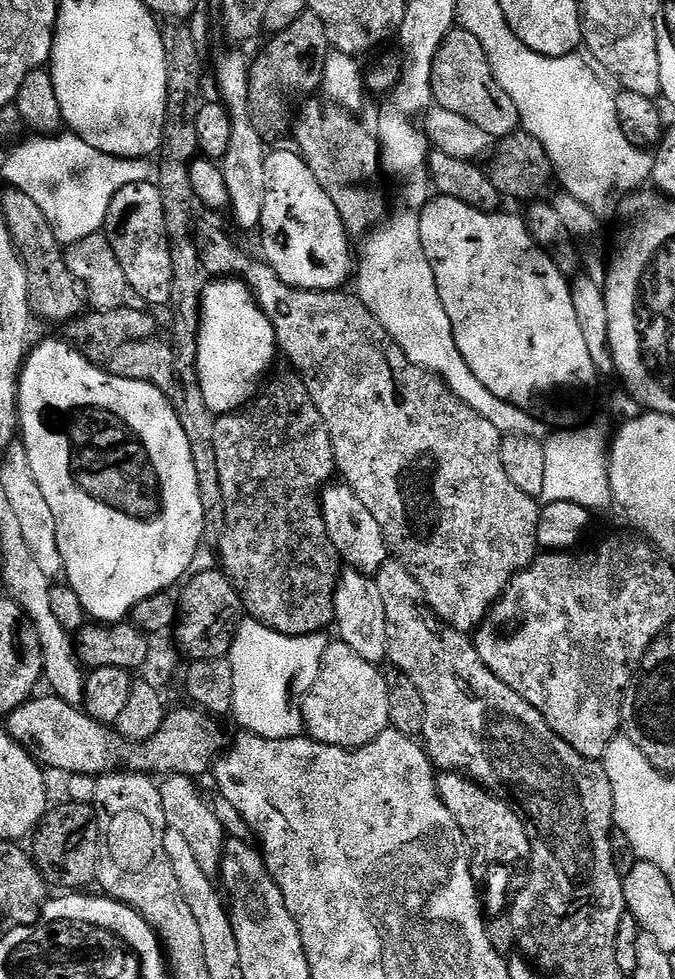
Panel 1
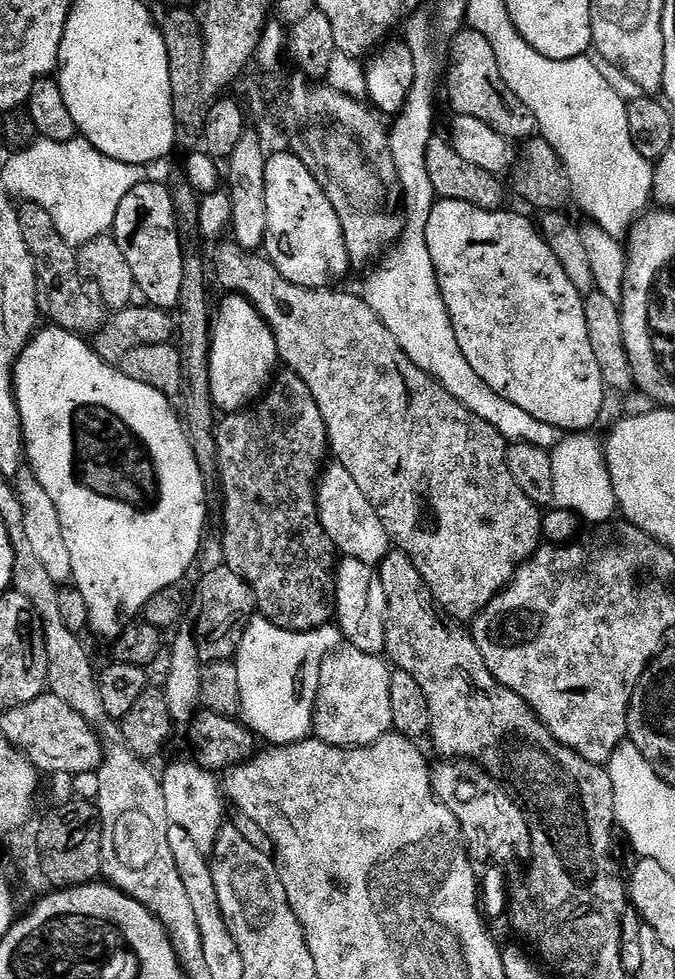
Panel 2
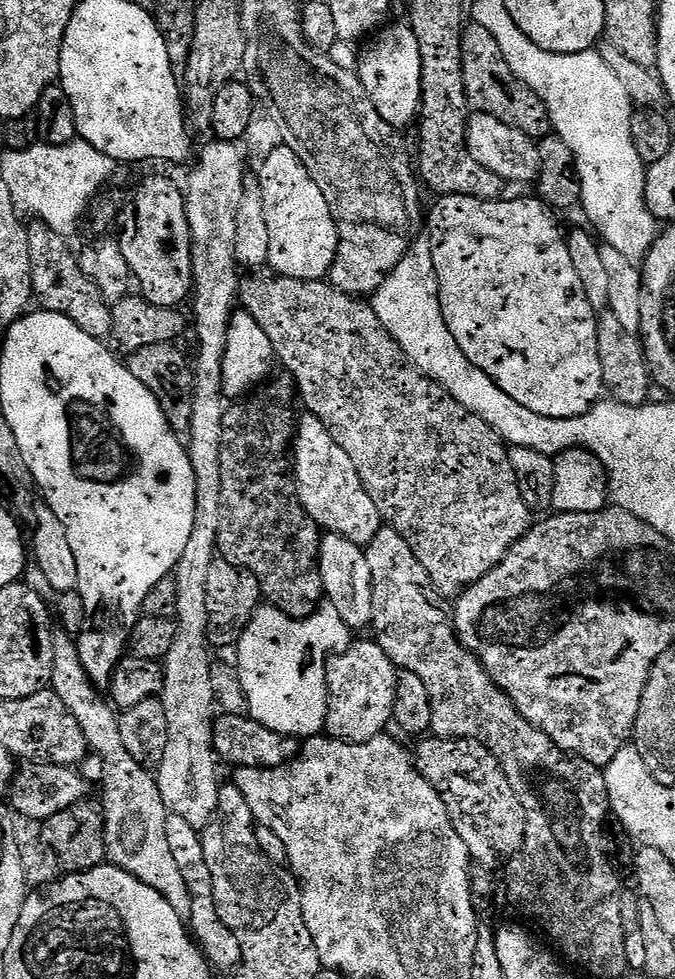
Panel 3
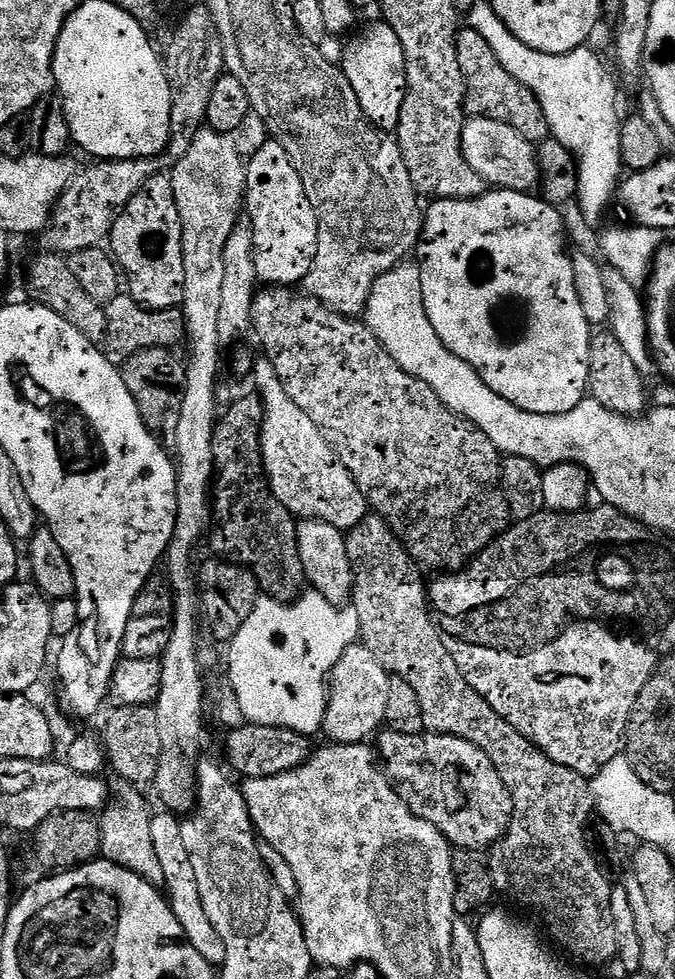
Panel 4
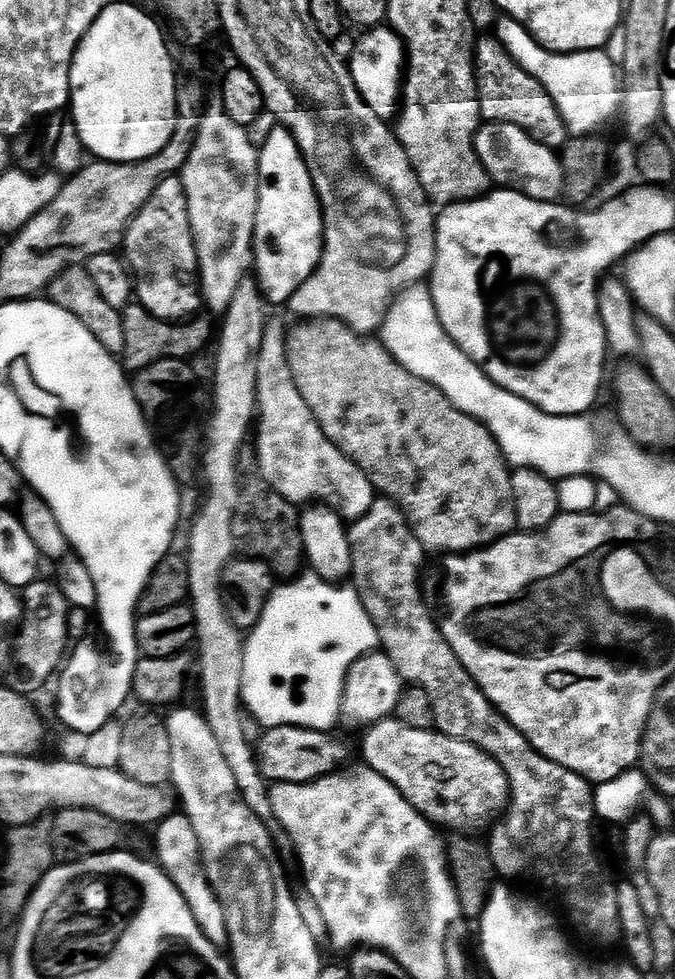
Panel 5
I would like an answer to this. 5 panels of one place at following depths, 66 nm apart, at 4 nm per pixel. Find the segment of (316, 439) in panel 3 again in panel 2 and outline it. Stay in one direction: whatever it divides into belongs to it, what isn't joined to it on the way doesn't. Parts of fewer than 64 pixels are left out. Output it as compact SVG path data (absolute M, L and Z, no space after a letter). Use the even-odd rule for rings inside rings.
M332 462L332 465L325 470L324 477L320 480L320 489L315 489L314 499L316 515L320 518L324 535L329 545L340 551L341 557L361 559L362 562L373 565L379 559L381 552L389 549L388 531L382 526L374 506L366 498L366 494L358 490L358 482L350 478L350 470L343 468L339 462Z

